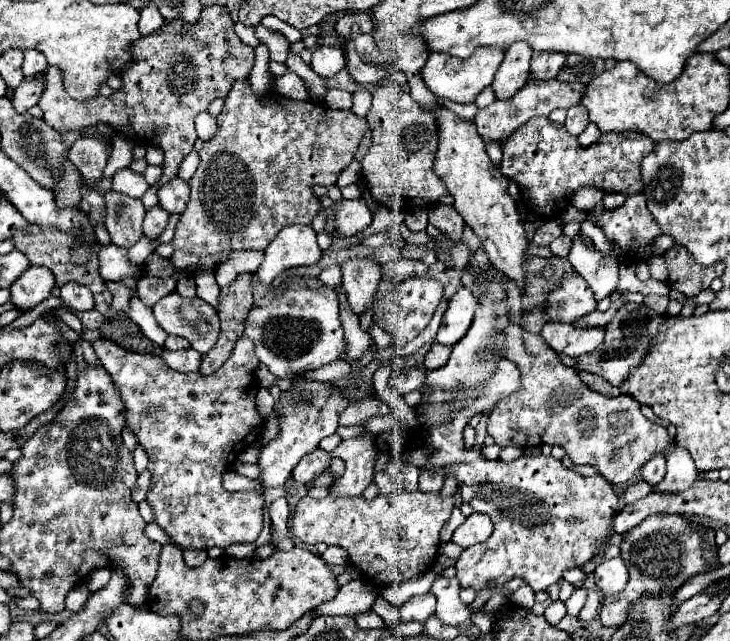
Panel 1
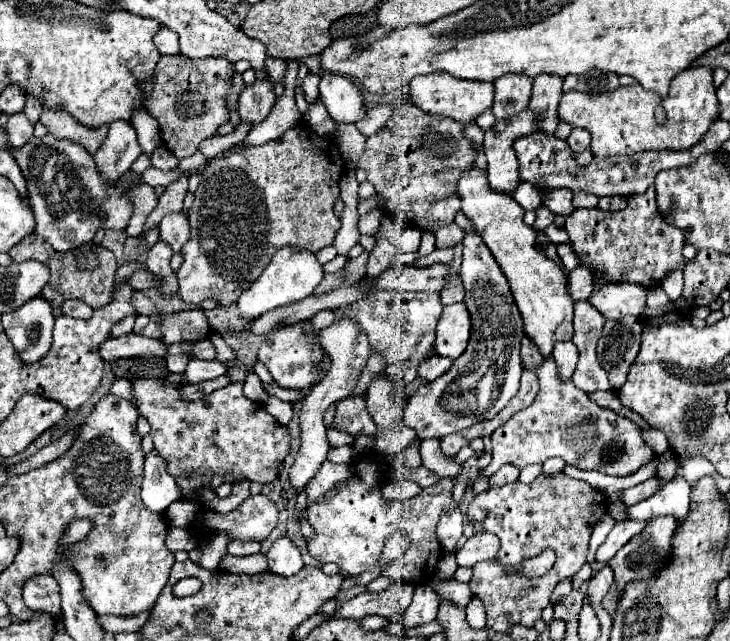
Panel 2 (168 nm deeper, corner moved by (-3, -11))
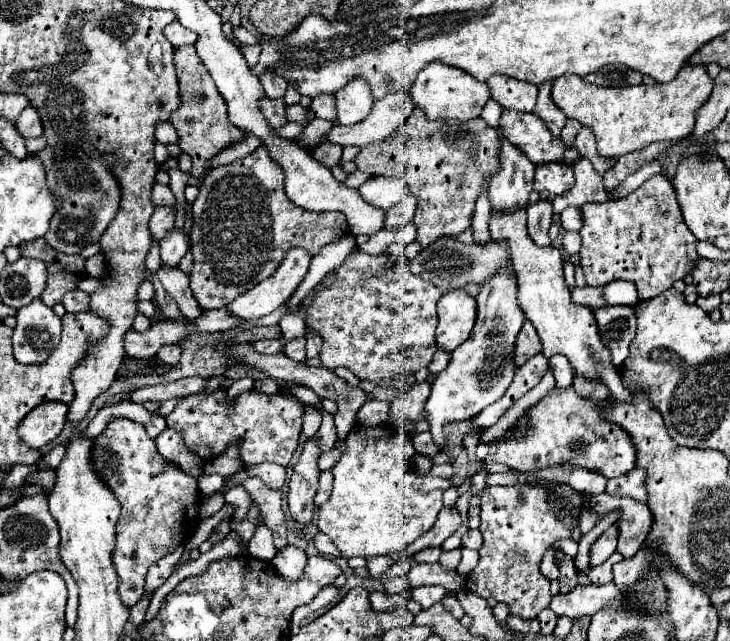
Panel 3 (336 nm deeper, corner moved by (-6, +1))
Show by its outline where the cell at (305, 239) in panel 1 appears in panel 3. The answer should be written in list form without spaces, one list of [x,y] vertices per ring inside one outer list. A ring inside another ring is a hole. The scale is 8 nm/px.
[[[290,248],[286,252],[282,264],[276,268],[276,272],[270,278],[262,280],[260,284],[256,284],[254,288],[250,288],[248,292],[244,292],[242,296],[234,298],[234,302],[230,302],[230,306],[228,306],[230,308],[230,314],[240,316],[244,320],[258,320],[258,318],[274,312],[280,304],[288,302],[290,296],[296,292],[296,288],[300,286],[300,282],[304,280],[306,272],[310,268],[310,260],[312,260],[312,256],[304,248]]]

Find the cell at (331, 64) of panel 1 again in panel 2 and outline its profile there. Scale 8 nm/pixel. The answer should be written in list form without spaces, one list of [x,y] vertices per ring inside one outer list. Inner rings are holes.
[[[321,76],[321,100],[329,116],[339,124],[357,124],[365,118],[365,98],[345,76]]]

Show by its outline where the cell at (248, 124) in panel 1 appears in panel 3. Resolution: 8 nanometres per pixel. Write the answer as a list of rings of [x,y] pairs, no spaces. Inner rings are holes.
[[[262,144],[246,158],[234,160],[232,164],[212,168],[200,184],[200,194],[192,204],[192,232],[190,252],[194,254],[194,266],[190,272],[190,288],[202,310],[228,306],[236,296],[272,276],[276,266],[282,262],[286,248],[300,246],[312,256],[330,242],[340,240],[348,234],[348,220],[342,212],[310,212],[302,210],[288,200],[284,192],[282,166],[270,158],[268,148]]]

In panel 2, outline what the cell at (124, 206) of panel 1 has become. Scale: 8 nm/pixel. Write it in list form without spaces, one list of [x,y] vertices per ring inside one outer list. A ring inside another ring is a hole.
[[[115,122],[109,126],[107,138],[101,148],[93,154],[93,158],[99,172],[107,176],[107,180],[115,180],[131,168],[139,154],[141,146],[137,142],[133,126],[127,122]]]

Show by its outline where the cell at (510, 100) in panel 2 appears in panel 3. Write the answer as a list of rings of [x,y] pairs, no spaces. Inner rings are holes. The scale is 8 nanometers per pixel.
[[[490,76],[486,80],[492,98],[508,110],[532,112],[538,96],[538,86],[526,84],[524,80],[514,80],[512,76]]]

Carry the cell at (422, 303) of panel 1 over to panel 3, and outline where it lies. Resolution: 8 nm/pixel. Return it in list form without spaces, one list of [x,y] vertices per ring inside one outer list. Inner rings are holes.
[[[358,246],[336,270],[332,286],[322,288],[308,308],[306,324],[322,336],[320,360],[326,368],[348,368],[358,378],[388,378],[398,390],[409,389],[402,372],[416,372],[430,364],[436,352],[436,302],[440,288],[410,274],[406,256],[370,256]]]

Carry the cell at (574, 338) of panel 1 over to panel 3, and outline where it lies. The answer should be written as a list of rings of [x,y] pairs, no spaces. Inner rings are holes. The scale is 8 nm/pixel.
[[[552,356],[548,360],[548,364],[550,364],[552,372],[554,372],[558,388],[566,388],[566,386],[572,384],[576,372],[574,372],[574,368],[570,368],[570,364],[568,364],[568,360],[564,356]]]

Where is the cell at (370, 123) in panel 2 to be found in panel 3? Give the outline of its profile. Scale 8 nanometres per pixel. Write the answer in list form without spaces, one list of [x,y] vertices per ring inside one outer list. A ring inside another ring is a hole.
[[[390,92],[390,96],[376,100],[370,116],[352,126],[334,126],[326,140],[340,146],[366,146],[388,138],[414,110],[412,98],[406,92]]]

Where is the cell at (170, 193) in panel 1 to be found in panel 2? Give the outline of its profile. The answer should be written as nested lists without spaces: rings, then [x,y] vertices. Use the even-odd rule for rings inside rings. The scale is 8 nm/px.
[[[177,212],[175,216],[165,216],[159,224],[159,240],[171,246],[173,252],[181,252],[183,244],[189,240],[189,220],[185,212]]]

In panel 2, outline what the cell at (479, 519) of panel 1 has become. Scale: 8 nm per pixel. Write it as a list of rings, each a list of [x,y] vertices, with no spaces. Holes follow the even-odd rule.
[[[489,532],[471,536],[463,548],[457,550],[457,564],[459,566],[473,566],[481,560],[493,560],[499,552],[499,538],[491,536]]]

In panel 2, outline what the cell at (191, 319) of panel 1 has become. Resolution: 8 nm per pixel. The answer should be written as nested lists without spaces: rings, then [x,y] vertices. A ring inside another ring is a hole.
[[[185,310],[161,318],[161,330],[163,340],[167,340],[167,344],[173,344],[173,342],[201,342],[207,338],[211,328],[207,324],[203,310]]]

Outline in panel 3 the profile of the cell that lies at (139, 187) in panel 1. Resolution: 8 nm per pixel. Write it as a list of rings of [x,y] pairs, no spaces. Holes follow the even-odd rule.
[[[154,182],[154,188],[152,188],[152,196],[150,196],[150,200],[152,200],[152,204],[156,204],[156,206],[160,206],[160,204],[170,204],[170,206],[174,206],[174,204],[176,204],[172,190],[170,190],[168,186],[158,184],[158,182]]]

